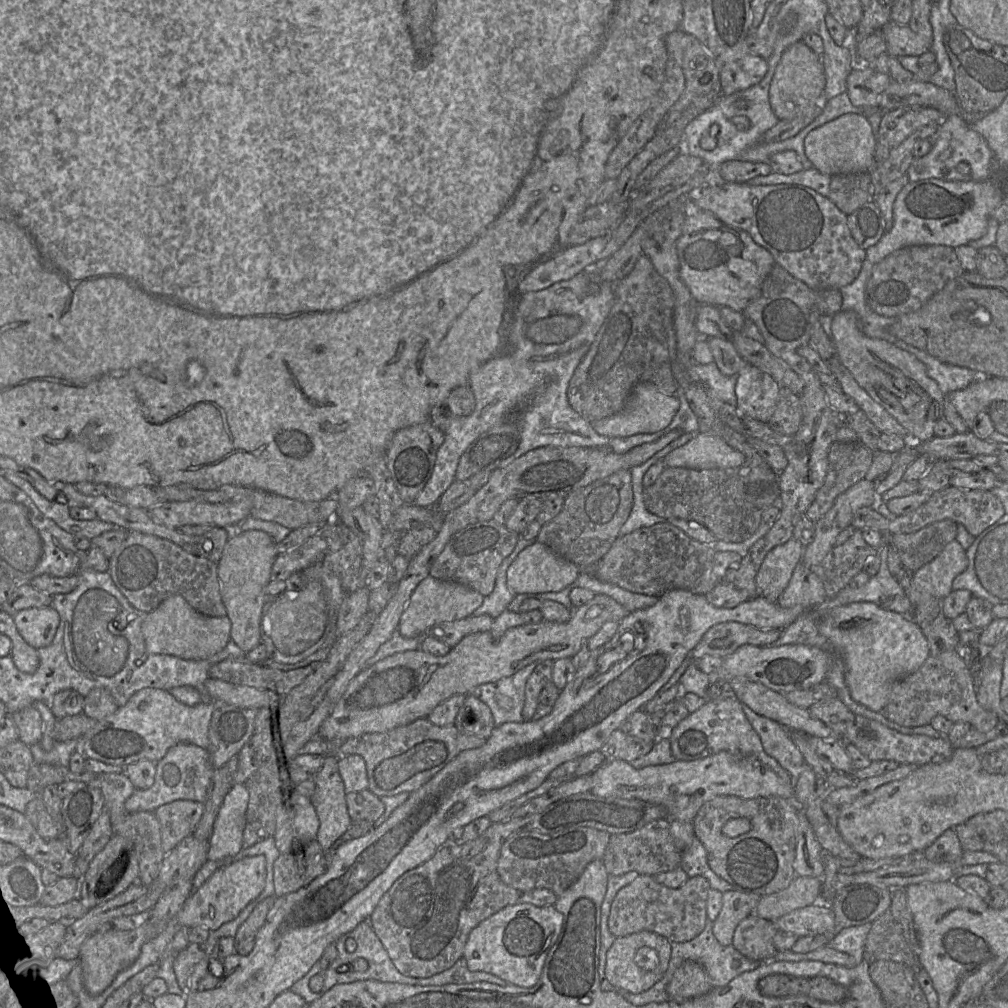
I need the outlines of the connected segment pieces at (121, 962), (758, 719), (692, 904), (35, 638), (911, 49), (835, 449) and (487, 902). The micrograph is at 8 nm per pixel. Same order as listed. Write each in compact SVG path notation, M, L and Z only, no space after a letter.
M139 918L133 929L112 933L95 933L82 944L79 963L82 968L82 980L91 996L101 994L121 971L131 966L139 957L142 946L157 937L172 919L156 920Z
M743 704L743 710L759 735L764 751L791 775L794 783L802 773L806 761L791 739L791 730L772 719L757 714L745 704Z
M639 875L634 881L621 888L615 895L615 898L613 899L613 902L611 904L610 914L608 918L609 930L615 937L623 937L640 931L649 931L667 938L671 943L689 941L695 938L697 935L699 935L705 928L705 924L708 919L706 911L707 897L710 889L711 887L709 885L709 882L707 881L707 879L705 879L702 876L690 877L683 886L673 889L673 888L668 888L662 884L659 884L658 882L656 882L653 876Z
M49 607L23 609L13 616L16 628L27 644L39 649L51 644L60 622L59 613Z
M890 21L881 30L889 55L919 57L931 50L931 43L915 33L909 25L900 25Z
M833 442L828 452L828 468L825 481L806 511L808 519L816 523L831 509L837 497L862 479L865 479L865 475L872 465L874 456L875 453L859 442Z
M491 839L487 841L485 849L481 853L470 858L457 858L451 853L449 847L444 845L437 850L431 859L404 873L383 895L374 912L370 916L370 923L377 937L388 952L393 964L402 975L414 978L427 978L451 968L460 958L463 957L464 947L469 934L479 923L497 913L504 907L514 905L519 902L521 892L506 885L501 880L497 871L498 859L500 857L503 842L504 840L502 839Z

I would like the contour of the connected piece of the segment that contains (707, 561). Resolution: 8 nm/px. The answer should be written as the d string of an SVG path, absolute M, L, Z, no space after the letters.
M658 523L618 536L599 561L582 571L602 582L647 596L660 597L672 589L706 595L717 584L713 575L715 552L712 545L699 543L668 523Z

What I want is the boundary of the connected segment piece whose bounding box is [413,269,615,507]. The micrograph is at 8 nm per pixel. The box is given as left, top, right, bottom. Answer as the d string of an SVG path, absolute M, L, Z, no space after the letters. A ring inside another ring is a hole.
M586 269L579 274L575 275L570 280L566 281L560 281L557 282L550 287L540 290L540 291L534 291L534 292L528 292L526 294L520 295L520 299L518 302L518 306L516 309L515 317L513 324L509 330L509 344L510 344L510 352L495 357L489 361L487 361L484 365L482 365L477 371L471 374L469 378L469 386L473 393L474 399L475 399L475 408L473 412L465 417L460 417L457 419L454 419L452 423L450 424L449 428L444 433L444 441L437 450L436 453L436 459L433 466L433 470L431 473L430 478L428 479L427 483L423 487L423 489L419 492L416 499L414 500L414 505L420 506L420 507L434 507L436 506L438 500L442 496L442 494L448 489L448 487L455 481L455 473L456 469L459 463L459 459L463 452L467 449L467 447L473 443L481 434L487 432L488 430L504 424L504 420L511 420L512 417L517 418L517 428L521 435L521 441L519 444L518 449L516 452L510 457L510 463L519 458L520 456L524 455L530 450L539 448L539 447L547 447L547 446L553 446L553 447L595 447L595 448L601 448L601 447L608 447L610 438L607 436L603 436L598 434L594 428L592 427L591 423L589 423L587 420L585 420L580 414L578 414L569 404L568 397L567 397L567 390L569 383L571 381L571 378L578 367L579 363L585 356L585 354L588 352L590 346L594 342L597 333L599 332L602 324L604 323L607 315L609 314L613 303L615 299L614 294L614 284L611 282L603 281L600 279L598 275L598 270L594 269ZM594 286L599 286L598 293L592 293L592 288Z

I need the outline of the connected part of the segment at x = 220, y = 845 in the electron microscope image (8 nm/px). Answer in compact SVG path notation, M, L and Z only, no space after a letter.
M233 784L223 800L208 840L208 860L233 857L243 850L248 802L245 785Z

